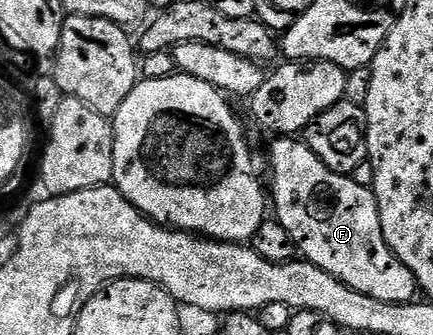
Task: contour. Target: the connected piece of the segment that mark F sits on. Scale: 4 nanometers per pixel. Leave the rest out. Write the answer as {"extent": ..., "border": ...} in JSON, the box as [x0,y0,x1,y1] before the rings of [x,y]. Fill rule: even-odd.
{"extent":[269,138,417,304],"border":[[[275,138],[270,141],[271,144],[271,184],[269,180],[269,200],[273,205],[274,219],[279,221],[281,226],[285,226],[285,230],[289,230],[289,238],[293,238],[298,255],[302,259],[308,260],[311,264],[315,264],[321,270],[325,270],[329,274],[333,274],[333,278],[337,278],[345,286],[349,286],[353,290],[357,290],[361,294],[369,294],[369,298],[377,298],[381,302],[389,302],[390,304],[410,304],[416,299],[417,285],[411,271],[404,266],[393,254],[393,250],[389,250],[389,246],[385,242],[385,234],[381,230],[381,218],[379,217],[379,207],[375,201],[375,193],[372,189],[365,186],[357,186],[357,182],[352,180],[350,175],[334,172],[329,170],[329,166],[325,166],[325,162],[321,162],[321,158],[317,158],[317,154],[313,154],[313,150],[302,139],[299,138]]]}

